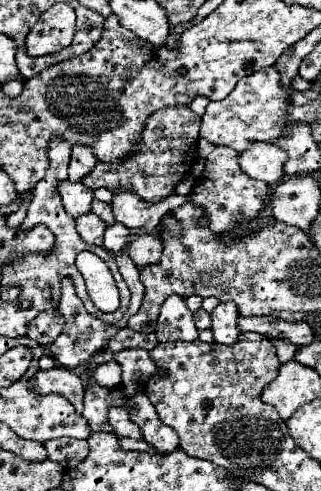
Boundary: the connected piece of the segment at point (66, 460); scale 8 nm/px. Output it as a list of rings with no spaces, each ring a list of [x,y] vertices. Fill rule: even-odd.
[[[56,438],[50,442],[44,442],[44,446],[48,450],[48,458],[58,462],[64,470],[74,468],[90,452],[88,442],[78,442],[76,438],[74,440],[72,438]]]

